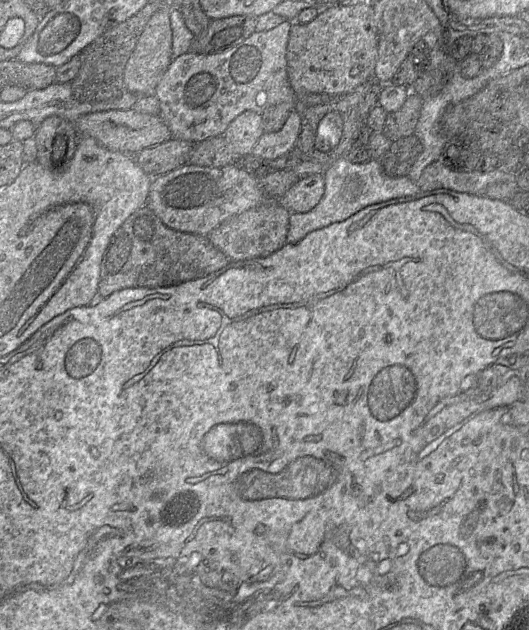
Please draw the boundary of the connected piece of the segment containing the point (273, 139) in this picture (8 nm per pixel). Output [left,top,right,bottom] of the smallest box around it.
[251,108,301,160]

